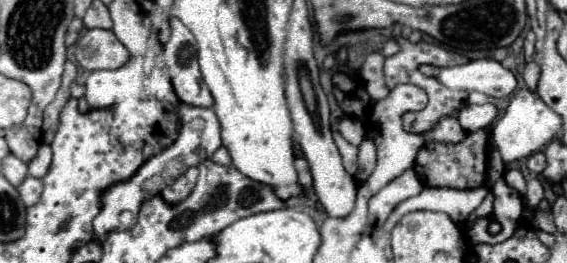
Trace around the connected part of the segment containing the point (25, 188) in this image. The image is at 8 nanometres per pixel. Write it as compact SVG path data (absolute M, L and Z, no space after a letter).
M27 177L27 179L17 187L17 191L19 191L25 207L31 207L31 205L35 205L35 203L39 201L39 195L43 193L43 183L41 183L41 179Z

